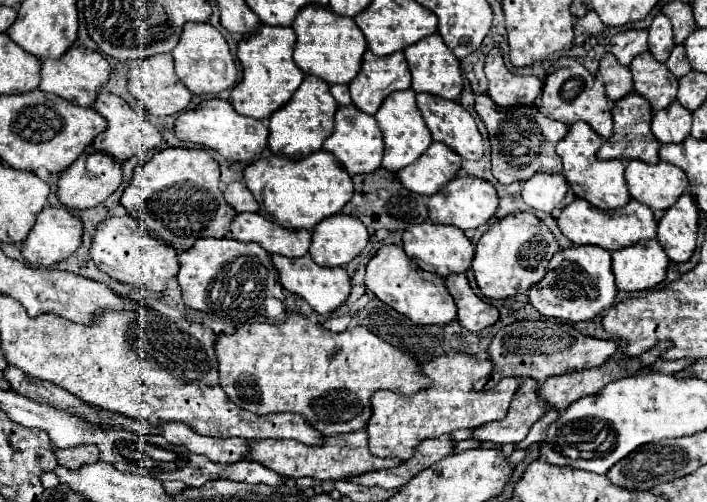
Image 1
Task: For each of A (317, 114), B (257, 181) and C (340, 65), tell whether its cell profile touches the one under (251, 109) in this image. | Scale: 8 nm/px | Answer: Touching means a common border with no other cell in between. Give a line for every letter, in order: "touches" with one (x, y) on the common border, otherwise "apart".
A: touches (287, 100)
B: apart
C: touches (293, 50)

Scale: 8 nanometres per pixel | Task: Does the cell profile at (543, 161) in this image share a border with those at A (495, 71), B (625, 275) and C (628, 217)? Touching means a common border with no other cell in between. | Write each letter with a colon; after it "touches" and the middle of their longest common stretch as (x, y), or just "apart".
A: touches (507, 106)
B: apart
C: apart

